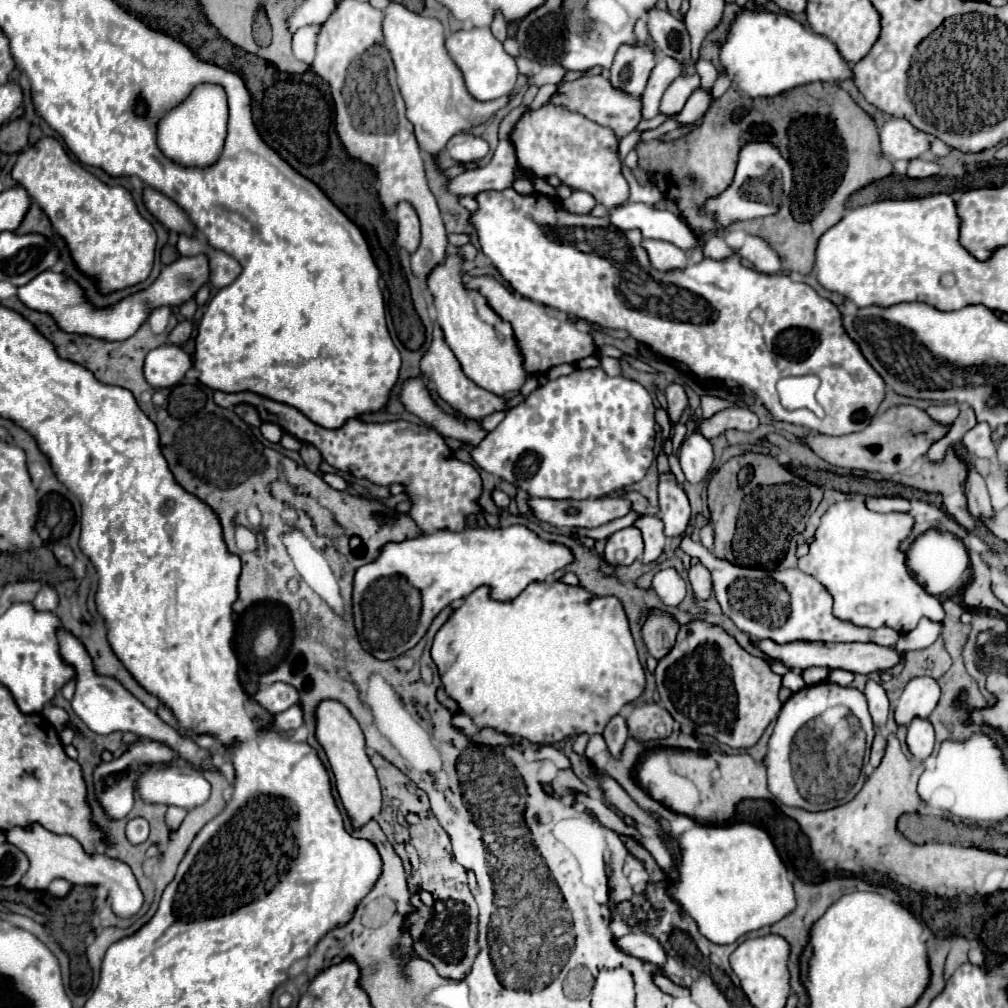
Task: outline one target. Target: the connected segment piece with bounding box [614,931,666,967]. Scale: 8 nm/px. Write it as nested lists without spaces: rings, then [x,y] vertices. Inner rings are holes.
[[[630,931],[630,933],[622,935],[622,937],[616,937],[614,943],[616,943],[616,947],[620,951],[624,951],[624,953],[628,953],[632,957],[638,957],[642,961],[648,961],[652,965],[662,967],[664,961],[666,961],[662,945],[654,937],[650,937],[646,933],[632,933]]]

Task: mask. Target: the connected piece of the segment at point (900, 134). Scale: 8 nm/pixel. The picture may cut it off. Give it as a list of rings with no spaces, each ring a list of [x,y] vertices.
[[[890,119],[880,131],[880,145],[892,159],[916,159],[930,149],[930,137],[908,119]]]

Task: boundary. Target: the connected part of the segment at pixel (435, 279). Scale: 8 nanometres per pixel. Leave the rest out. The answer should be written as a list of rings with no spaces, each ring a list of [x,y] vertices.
[[[450,249],[446,259],[428,275],[426,285],[436,309],[436,323],[468,379],[496,395],[518,391],[528,379],[528,373],[524,373],[524,357],[520,357],[520,345],[516,345],[516,337],[512,337],[512,325],[488,305],[484,295],[464,285],[464,263],[458,249]]]

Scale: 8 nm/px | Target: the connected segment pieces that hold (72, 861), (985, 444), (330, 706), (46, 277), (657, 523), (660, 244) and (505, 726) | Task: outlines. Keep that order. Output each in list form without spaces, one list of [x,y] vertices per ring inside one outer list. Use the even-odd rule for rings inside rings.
[[[32,825],[30,831],[26,831],[22,827],[14,827],[14,829],[6,831],[6,841],[16,845],[20,851],[24,851],[24,855],[30,861],[30,869],[20,881],[20,885],[24,889],[42,889],[44,891],[48,887],[48,883],[56,877],[66,879],[74,885],[102,885],[108,891],[108,897],[112,899],[114,913],[120,917],[136,915],[144,903],[142,891],[128,865],[108,859],[104,853],[98,853],[94,857],[86,855],[82,845],[72,835],[54,835],[40,825]]]
[[[978,423],[976,427],[972,427],[964,435],[962,443],[966,445],[968,453],[974,453],[976,457],[988,457],[988,459],[992,459],[994,457],[994,445],[990,441],[990,433],[992,433],[992,429],[988,425]]]
[[[324,699],[316,707],[316,739],[322,745],[330,769],[336,777],[336,789],[340,795],[340,801],[352,821],[352,827],[358,831],[364,827],[370,819],[378,817],[380,805],[382,805],[382,795],[380,795],[380,785],[376,779],[376,771],[366,755],[364,749],[364,735],[356,719],[350,715],[350,711],[334,699]]]
[[[196,255],[196,257],[180,257],[174,263],[166,265],[160,273],[160,277],[144,291],[138,291],[126,299],[122,299],[120,303],[116,303],[114,307],[108,309],[94,309],[90,307],[84,297],[80,287],[64,277],[62,273],[54,273],[54,271],[44,271],[40,275],[36,275],[28,285],[18,287],[18,299],[36,311],[44,311],[50,313],[56,323],[60,325],[60,329],[68,331],[68,333],[82,333],[82,335],[92,335],[92,337],[100,337],[106,341],[122,341],[128,339],[130,335],[136,333],[136,329],[144,323],[146,315],[162,305],[182,305],[184,301],[188,301],[190,297],[196,295],[196,291],[208,281],[208,257],[206,255]]]
[[[640,515],[634,521],[634,527],[640,529],[642,539],[644,539],[644,553],[640,557],[642,563],[652,563],[656,561],[664,547],[666,547],[666,535],[664,535],[664,523],[656,515]]]
[[[644,239],[642,247],[648,251],[650,255],[650,263],[658,269],[658,271],[670,271],[670,269],[682,269],[688,265],[688,257],[686,253],[668,243],[668,241],[652,241],[652,239]]]
[[[544,581],[544,583],[530,583],[516,599],[512,601],[496,601],[490,595],[490,587],[478,587],[476,591],[472,591],[468,595],[468,599],[464,601],[462,607],[458,607],[450,619],[440,627],[440,631],[434,637],[432,643],[432,659],[438,667],[440,673],[440,681],[444,691],[448,693],[448,697],[452,697],[458,707],[460,713],[468,715],[476,727],[492,727],[496,731],[514,735],[514,737],[522,737],[528,739],[532,743],[540,743],[540,745],[550,745],[550,743],[558,743],[566,737],[576,737],[580,733],[602,733],[604,727],[608,725],[608,721],[612,717],[618,715],[622,705],[628,705],[632,701],[636,701],[646,685],[646,677],[644,677],[644,669],[638,661],[638,653],[630,635],[630,627],[628,627],[628,619],[624,617],[624,607],[620,605],[620,601],[616,601],[616,597],[592,597],[592,593],[588,593],[584,587],[572,587],[566,585],[562,581]]]

